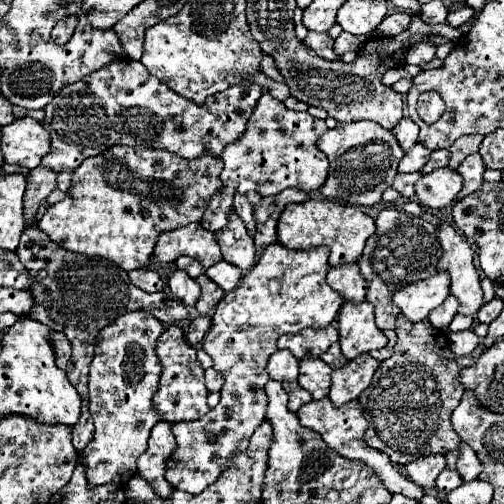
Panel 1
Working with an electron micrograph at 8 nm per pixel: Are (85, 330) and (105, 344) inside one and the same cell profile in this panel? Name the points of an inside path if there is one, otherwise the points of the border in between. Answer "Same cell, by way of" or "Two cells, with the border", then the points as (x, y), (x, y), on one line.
Two cells, with the border (93, 423), (89, 412), (88, 377), (89, 366), (94, 358), (96, 335), (107, 324), (129, 313)

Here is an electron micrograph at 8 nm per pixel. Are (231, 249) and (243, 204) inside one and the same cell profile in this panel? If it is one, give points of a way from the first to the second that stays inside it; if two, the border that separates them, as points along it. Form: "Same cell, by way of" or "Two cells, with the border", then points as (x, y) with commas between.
Two cells, with the border (233, 210), (238, 214), (238, 217), (242, 219), (243, 224), (245, 224), (246, 229), (248, 230), (248, 233), (254, 238)

